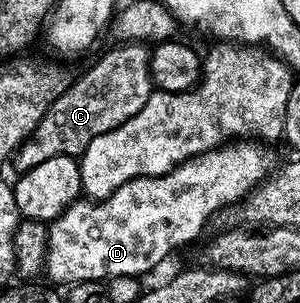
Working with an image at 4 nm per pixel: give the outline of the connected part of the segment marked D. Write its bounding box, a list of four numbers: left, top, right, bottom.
[45,140,276,284]

